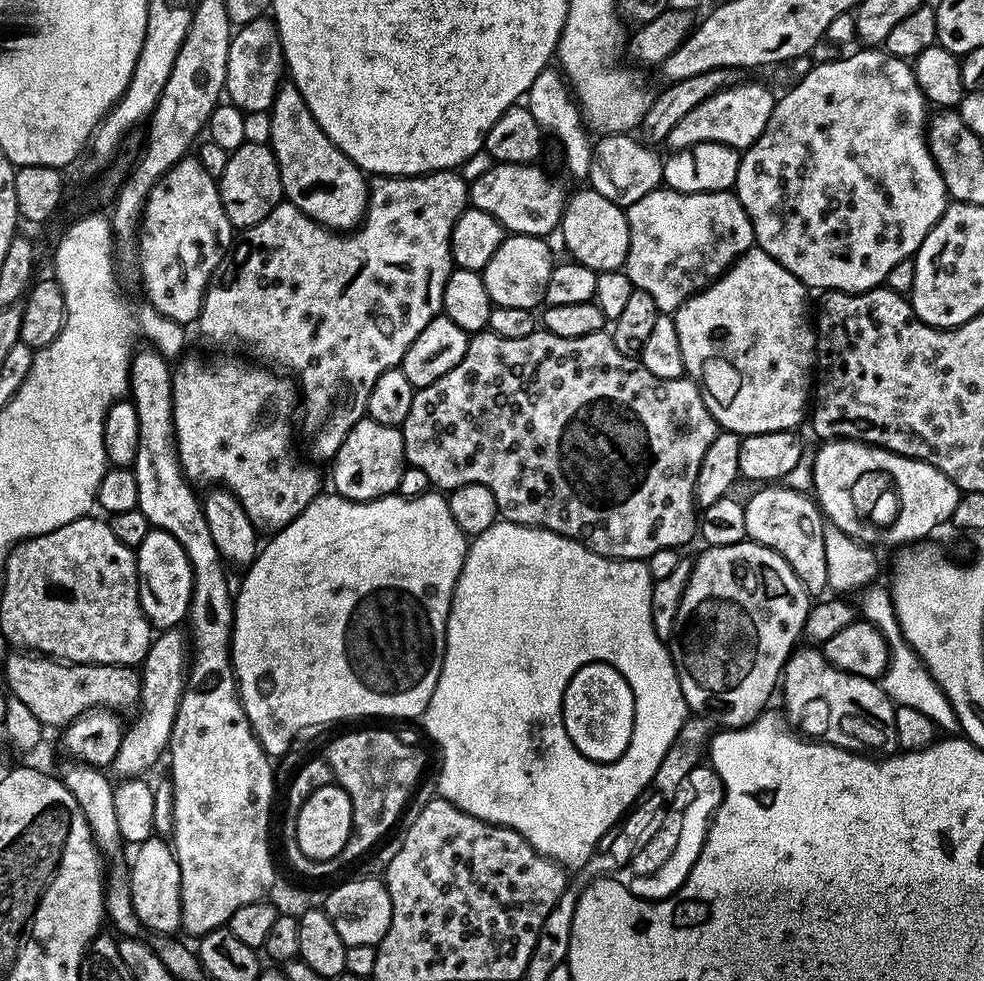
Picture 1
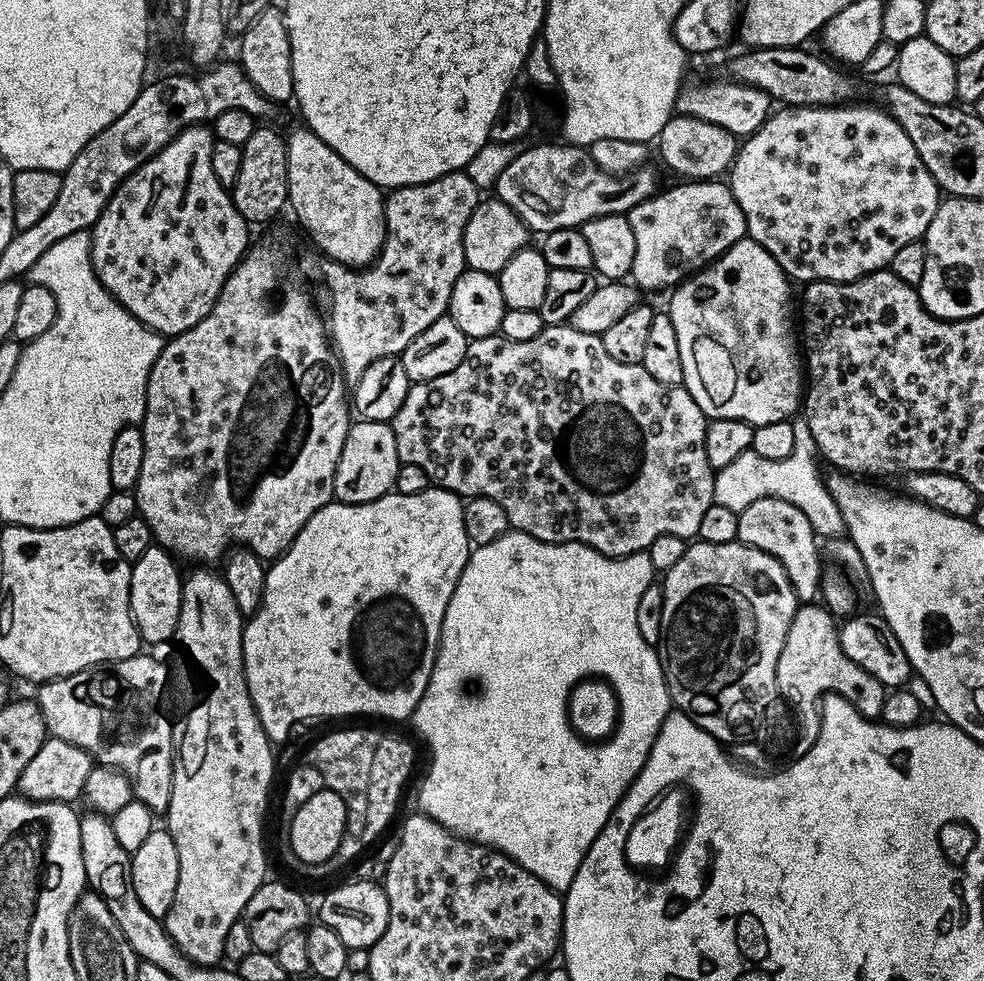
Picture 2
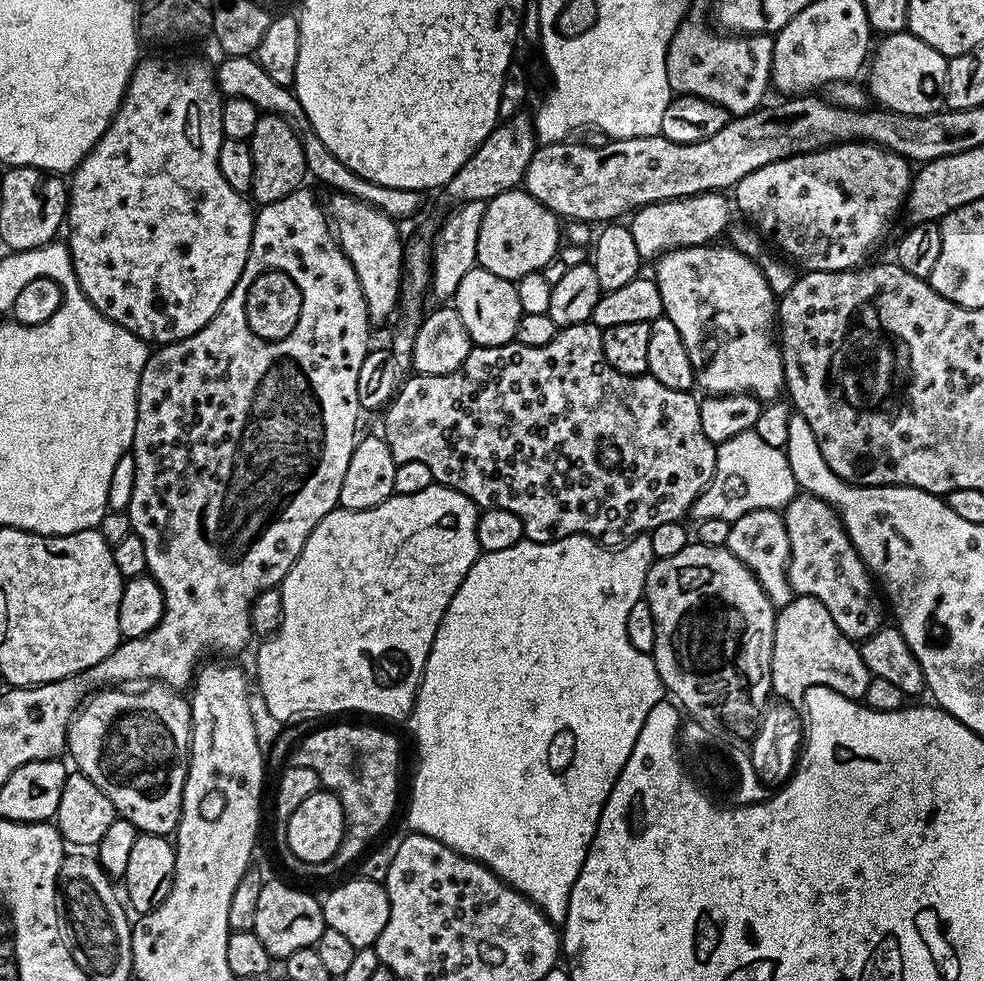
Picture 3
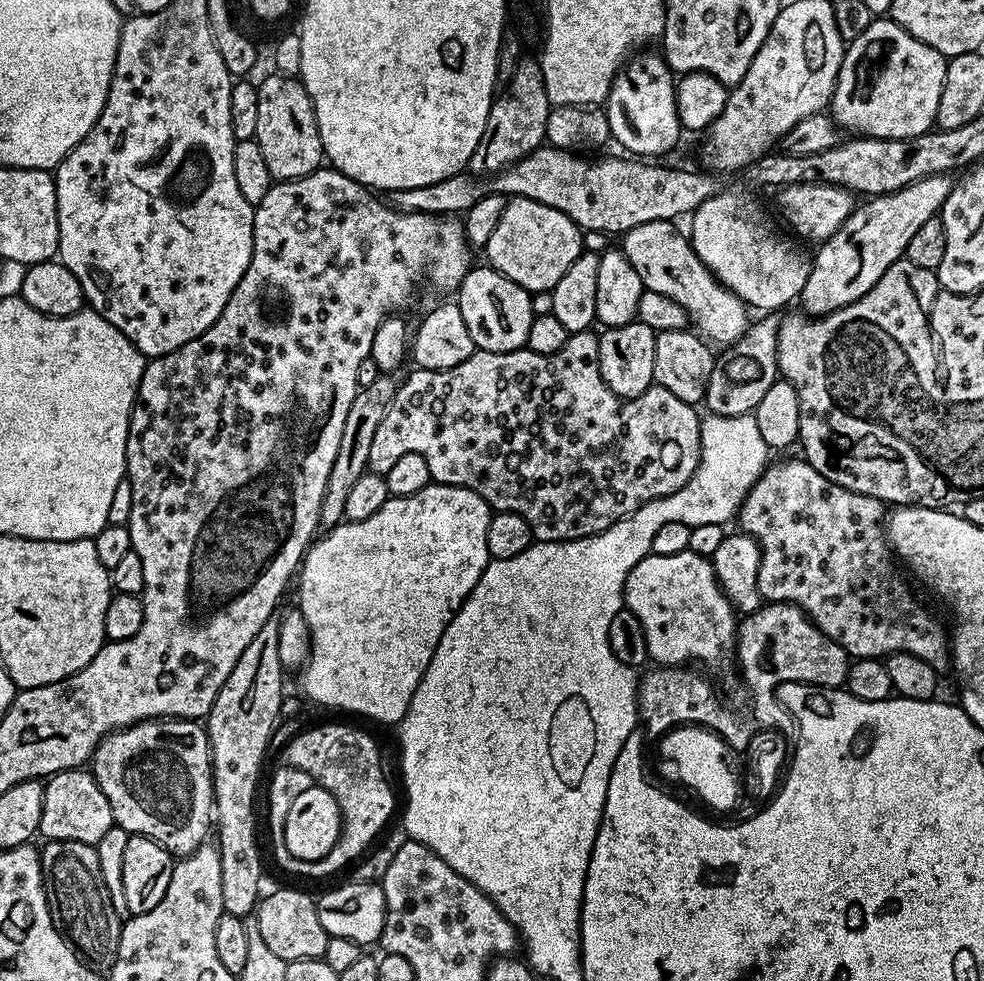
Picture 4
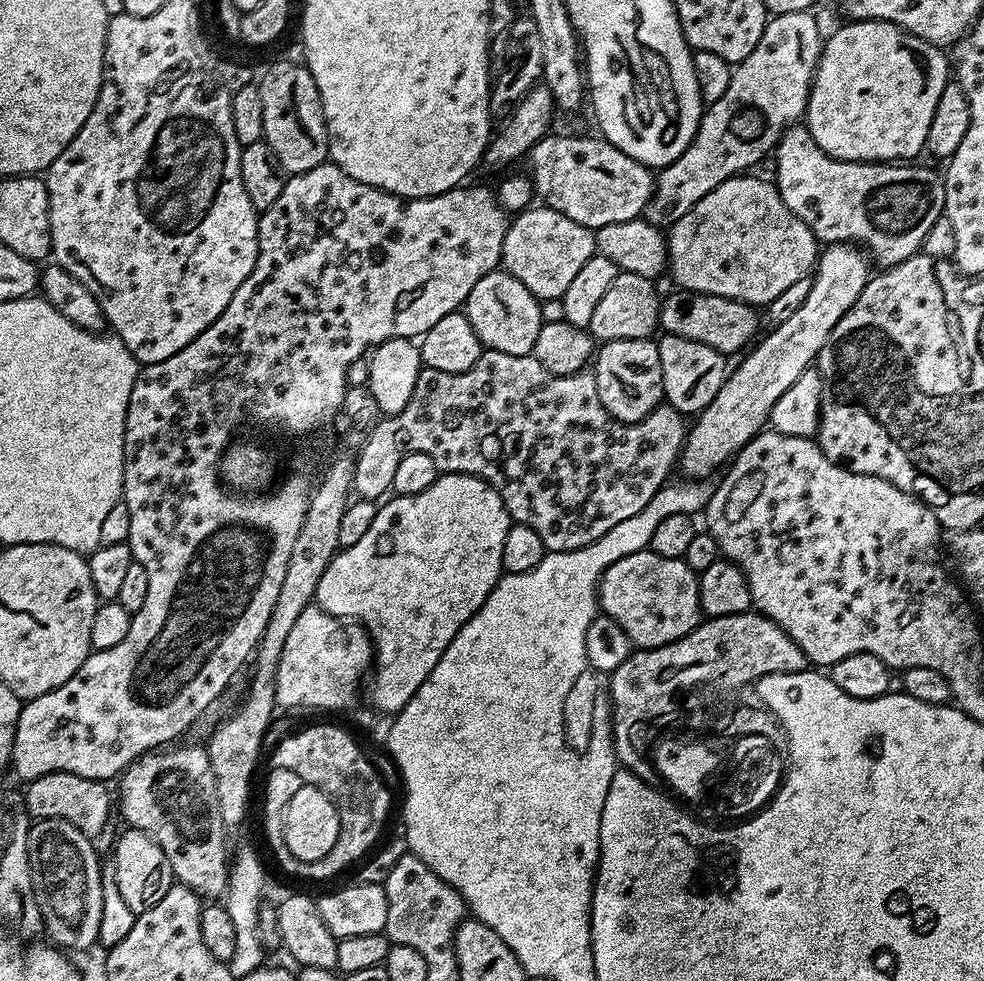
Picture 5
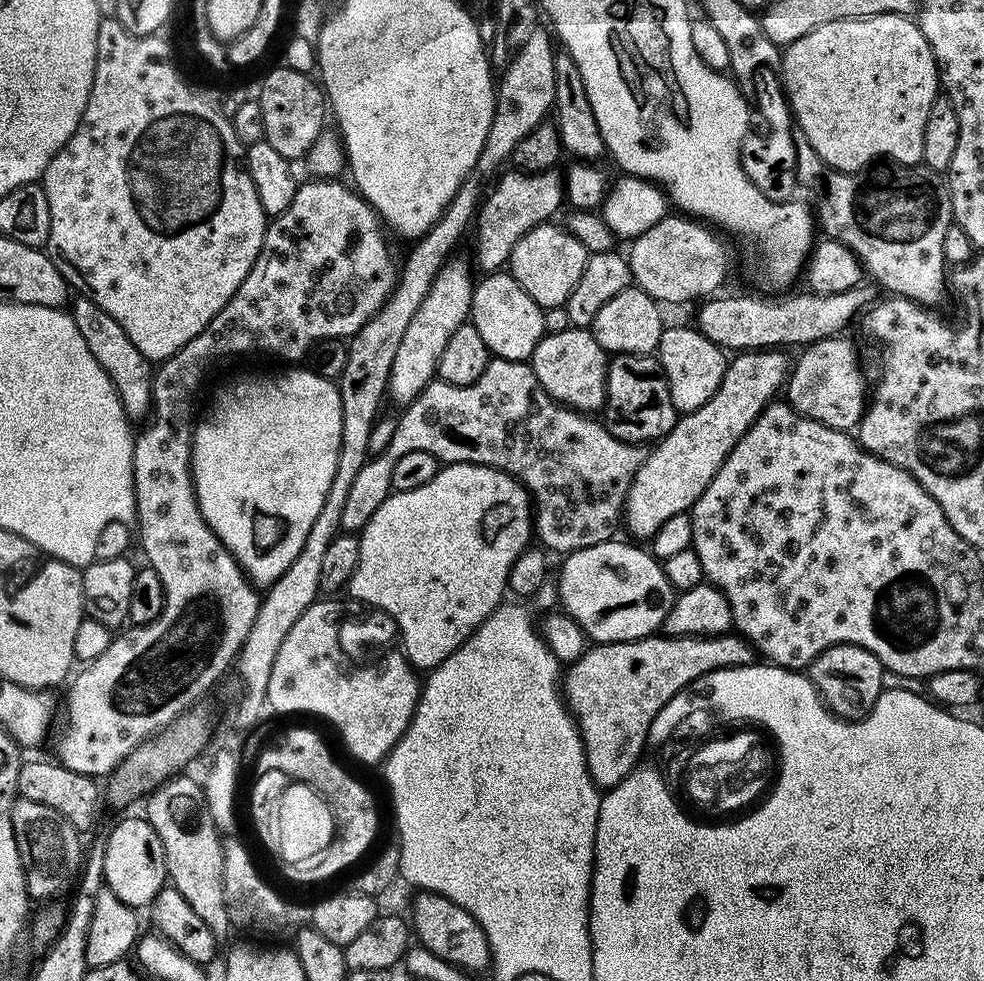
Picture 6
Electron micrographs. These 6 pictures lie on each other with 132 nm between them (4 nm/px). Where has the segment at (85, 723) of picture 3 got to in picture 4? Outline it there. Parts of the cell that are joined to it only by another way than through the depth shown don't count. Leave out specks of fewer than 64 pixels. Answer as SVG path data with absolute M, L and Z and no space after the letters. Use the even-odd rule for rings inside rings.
M152 726L148 732L148 736L136 736L137 729L121 728L119 732L112 732L104 738L104 741L96 747L96 753L90 761L90 771L96 777L98 786L102 790L102 794L106 794L106 798L110 802L110 810L112 811L112 819L119 827L122 827L133 836L148 836L154 842L158 842L167 852L172 853L173 857L188 856L194 850L198 850L209 839L209 834L214 828L214 793L212 790L212 749L208 746L208 734L203 727L200 726L176 726L180 728L156 728L160 726Z

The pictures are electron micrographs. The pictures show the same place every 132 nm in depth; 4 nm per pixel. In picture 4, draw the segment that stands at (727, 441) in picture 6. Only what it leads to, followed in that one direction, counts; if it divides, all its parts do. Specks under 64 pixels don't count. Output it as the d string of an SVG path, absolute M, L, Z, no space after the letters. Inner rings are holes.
M931 176L897 192L865 199L861 208L853 207L846 222L811 257L810 278L806 278L806 286L798 297L799 303L804 303L803 311L815 318L858 302L886 274L888 267L907 253L910 238L943 208L952 185L948 176Z

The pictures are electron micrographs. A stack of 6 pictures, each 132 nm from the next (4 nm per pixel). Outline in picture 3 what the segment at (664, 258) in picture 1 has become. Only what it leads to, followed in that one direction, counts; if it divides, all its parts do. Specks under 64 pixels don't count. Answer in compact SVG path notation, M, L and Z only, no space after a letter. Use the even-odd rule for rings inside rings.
M717 190L715 192L705 192L703 196L683 196L677 200L663 200L657 204L648 204L645 208L635 209L630 216L630 227L634 238L634 246L638 246L641 261L648 262L648 259L651 261L657 254L673 252L676 248L693 248L699 244L711 244L719 241L719 236L724 231L725 235L730 228L730 223L728 224L728 204L730 208L730 200L729 197L727 200L724 196L727 195L723 191Z

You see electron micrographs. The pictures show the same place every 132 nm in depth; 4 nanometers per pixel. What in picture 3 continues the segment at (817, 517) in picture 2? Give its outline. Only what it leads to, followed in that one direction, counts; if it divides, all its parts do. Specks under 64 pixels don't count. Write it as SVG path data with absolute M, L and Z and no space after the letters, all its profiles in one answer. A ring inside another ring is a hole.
M756 431L734 434L716 449L716 465L710 482L692 503L691 515L697 521L722 518L729 522L759 508L783 509L798 494L796 479L790 470L788 453L758 438Z

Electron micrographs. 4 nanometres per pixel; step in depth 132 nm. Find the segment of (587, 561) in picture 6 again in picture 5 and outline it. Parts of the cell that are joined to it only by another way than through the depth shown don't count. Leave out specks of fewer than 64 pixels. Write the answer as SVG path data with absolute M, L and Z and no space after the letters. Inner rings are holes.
M651 550L626 554L600 575L598 608L626 630L637 649L666 646L700 623L700 581L682 558L662 558Z

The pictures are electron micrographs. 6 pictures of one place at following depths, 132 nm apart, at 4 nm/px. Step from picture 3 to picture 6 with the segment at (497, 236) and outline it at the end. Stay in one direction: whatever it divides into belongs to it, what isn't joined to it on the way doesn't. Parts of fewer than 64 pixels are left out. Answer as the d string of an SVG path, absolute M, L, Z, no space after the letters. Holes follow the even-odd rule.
M556 222L539 224L510 254L506 265L507 271L534 298L539 308L562 308L565 307L574 294L574 286L578 286L578 278L582 278L582 270L586 270L586 262L590 253L574 234L570 234L567 227L556 225Z

